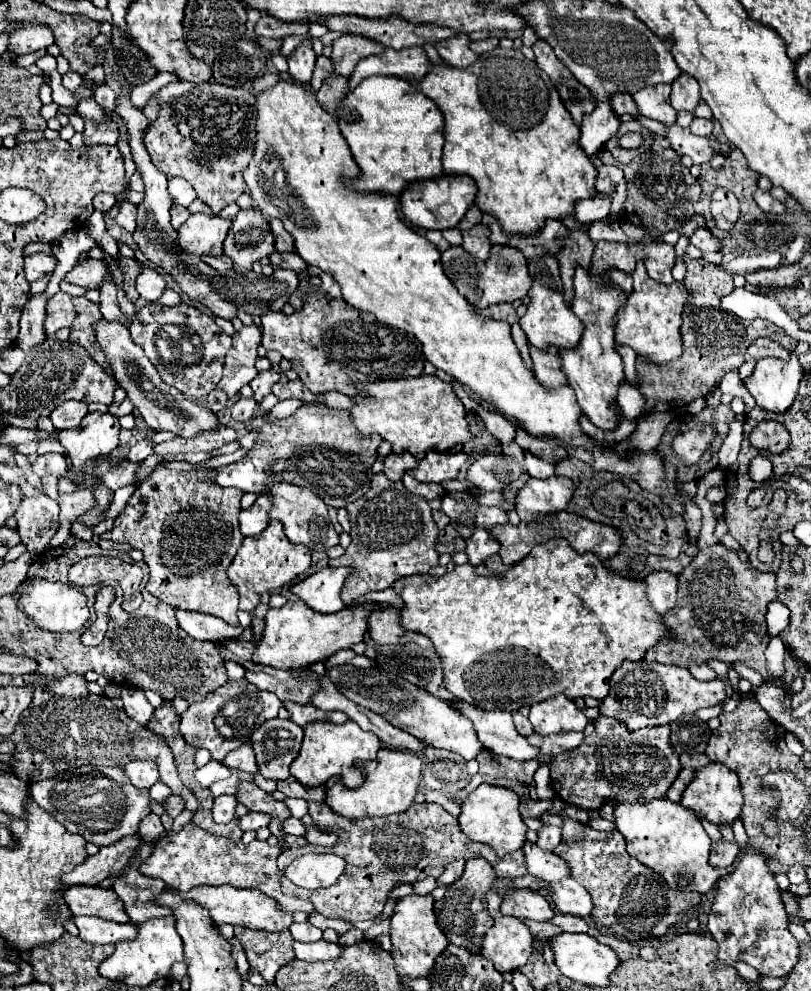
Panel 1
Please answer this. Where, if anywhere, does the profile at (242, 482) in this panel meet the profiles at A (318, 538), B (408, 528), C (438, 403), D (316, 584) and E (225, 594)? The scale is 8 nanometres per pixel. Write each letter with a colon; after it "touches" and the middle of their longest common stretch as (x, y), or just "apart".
A: touches (300, 486)
B: touches (363, 494)
C: touches (359, 432)
D: apart
E: touches (225, 486)

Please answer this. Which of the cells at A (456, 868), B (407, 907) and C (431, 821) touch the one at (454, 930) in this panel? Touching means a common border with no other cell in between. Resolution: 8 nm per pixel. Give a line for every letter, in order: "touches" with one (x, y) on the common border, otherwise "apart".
A: touches (459, 876)
B: touches (438, 923)
C: touches (484, 858)

